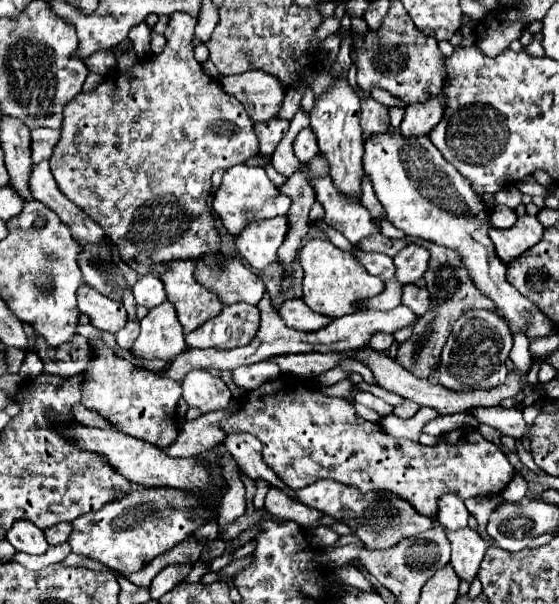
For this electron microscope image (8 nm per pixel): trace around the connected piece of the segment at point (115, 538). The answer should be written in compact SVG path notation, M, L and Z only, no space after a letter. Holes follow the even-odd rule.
M143 488L127 494L123 500L103 506L99 512L73 520L73 532L67 542L71 552L87 556L111 572L129 576L147 566L155 556L165 554L175 544L187 540L197 526L203 526L209 520L211 510L189 492L175 492L173 488ZM189 516L199 516L199 520L191 520Z

